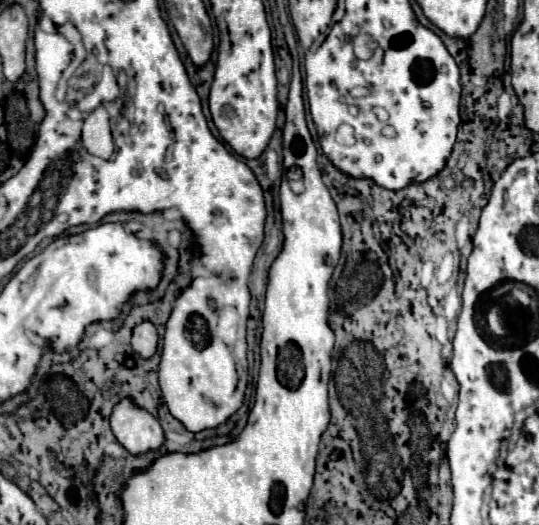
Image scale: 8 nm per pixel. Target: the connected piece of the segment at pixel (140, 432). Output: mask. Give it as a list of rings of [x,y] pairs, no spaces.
[[[122,400],[114,406],[110,424],[116,440],[132,456],[158,450],[164,444],[164,432],[158,420],[146,410],[138,408],[132,400]]]

